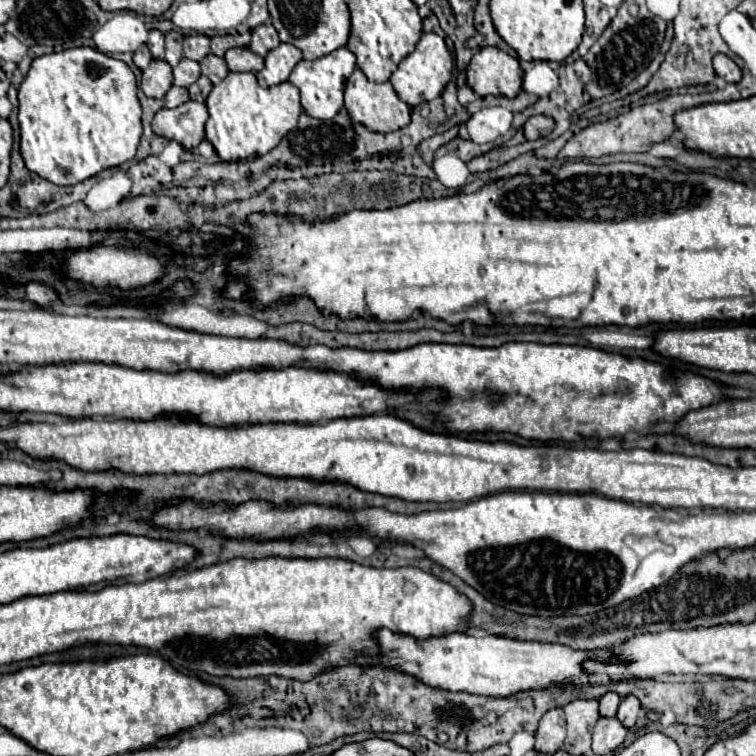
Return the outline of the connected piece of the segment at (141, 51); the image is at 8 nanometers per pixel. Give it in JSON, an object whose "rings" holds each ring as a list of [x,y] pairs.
{"rings":[[[142,44],[142,46],[134,52],[134,64],[136,64],[140,70],[144,70],[150,62],[152,62],[152,54],[150,54],[148,46],[146,46],[146,44]]]}

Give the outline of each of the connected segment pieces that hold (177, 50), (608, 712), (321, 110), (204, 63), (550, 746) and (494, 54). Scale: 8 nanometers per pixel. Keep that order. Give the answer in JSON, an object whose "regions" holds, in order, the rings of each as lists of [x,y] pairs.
{"regions":[[[[172,30],[166,34],[166,62],[170,66],[176,66],[182,58],[182,40],[184,40],[184,34],[178,32],[178,30]]],[[[606,692],[600,698],[600,716],[616,716],[620,704],[620,696],[616,692]]],[[[338,48],[332,54],[312,60],[312,62],[308,62],[308,60],[298,62],[298,66],[290,74],[290,82],[300,90],[302,108],[306,110],[306,114],[310,114],[312,118],[318,118],[318,120],[334,118],[340,112],[340,108],[344,106],[344,100],[342,100],[344,84],[346,84],[346,78],[354,72],[354,68],[356,68],[356,58],[348,48]]],[[[208,54],[204,60],[200,60],[200,66],[202,66],[202,74],[208,76],[212,80],[212,84],[218,84],[228,74],[228,66],[226,66],[224,58],[214,56],[214,54]]],[[[550,708],[536,730],[536,750],[540,752],[554,752],[560,750],[566,738],[566,718],[564,718],[564,710],[562,708]]],[[[484,46],[474,54],[474,58],[468,64],[468,86],[478,94],[478,96],[506,96],[506,98],[516,98],[518,92],[522,90],[522,68],[518,60],[498,48]]]]}

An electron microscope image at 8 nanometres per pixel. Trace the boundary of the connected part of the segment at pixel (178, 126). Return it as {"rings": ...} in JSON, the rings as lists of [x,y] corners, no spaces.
{"rings":[[[188,100],[174,110],[162,108],[152,120],[152,130],[158,136],[176,140],[184,150],[192,150],[204,140],[206,120],[208,120],[206,104]]]}

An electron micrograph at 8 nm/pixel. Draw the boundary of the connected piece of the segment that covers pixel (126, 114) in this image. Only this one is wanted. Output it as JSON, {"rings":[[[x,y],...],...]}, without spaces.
{"rings":[[[71,48],[34,58],[18,90],[20,154],[26,168],[52,184],[72,186],[132,160],[142,136],[142,106],[136,92],[134,72],[122,60],[114,60],[96,48]]]}

